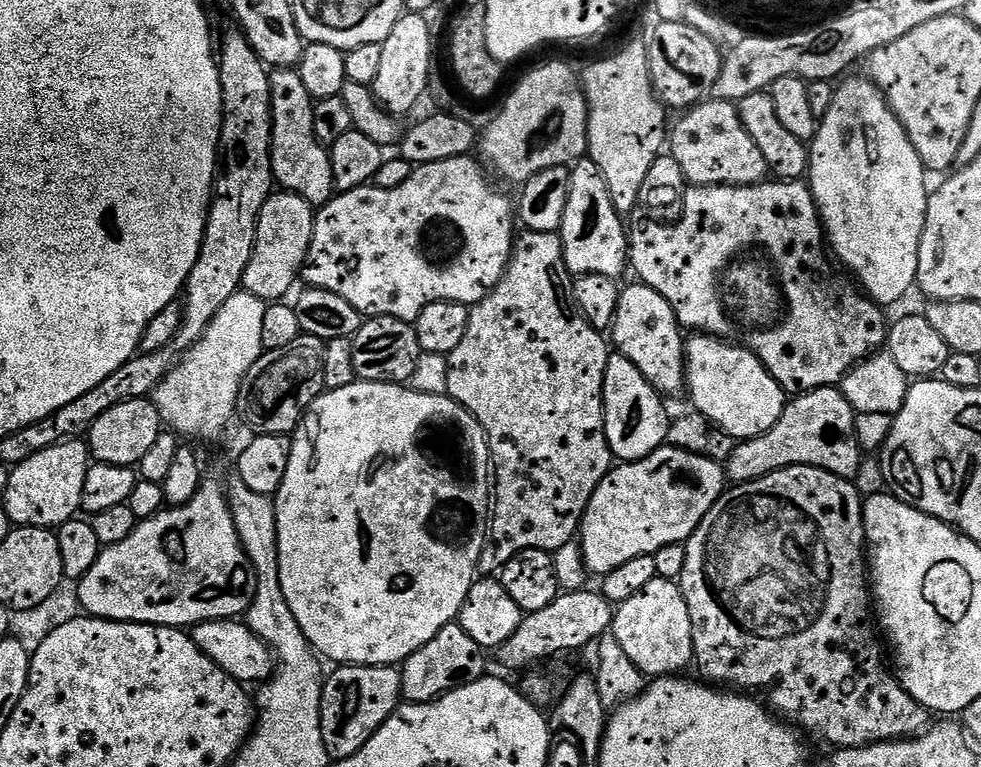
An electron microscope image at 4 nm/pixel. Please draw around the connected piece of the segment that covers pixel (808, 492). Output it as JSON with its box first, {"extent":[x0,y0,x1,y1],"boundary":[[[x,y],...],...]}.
{"extent":[678,466,929,749],"boundary":[[[794,466],[772,472],[749,484],[729,487],[720,495],[718,502],[714,502],[710,514],[702,518],[698,530],[694,530],[694,534],[686,542],[686,566],[678,583],[686,598],[686,606],[690,610],[694,664],[695,667],[700,667],[700,672],[704,675],[701,677],[705,681],[716,686],[727,686],[732,690],[768,688],[772,684],[772,693],[769,694],[767,703],[781,717],[787,718],[805,733],[813,732],[814,735],[821,736],[826,743],[836,744],[837,749],[862,748],[865,744],[903,740],[919,736],[929,727],[928,709],[923,708],[914,698],[910,698],[910,694],[906,694],[893,669],[889,665],[888,668],[884,665],[884,656],[880,653],[881,637],[874,623],[874,600],[870,595],[870,572],[866,567],[864,500],[851,479],[835,476],[821,468]]]}

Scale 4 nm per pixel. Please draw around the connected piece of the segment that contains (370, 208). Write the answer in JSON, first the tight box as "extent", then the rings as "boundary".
{"extent":[302,155,518,322],"boundary":[[[471,155],[458,158],[446,158],[442,162],[430,162],[411,169],[412,172],[401,184],[393,188],[376,188],[377,186],[365,186],[355,188],[349,192],[333,195],[327,204],[316,212],[316,225],[310,242],[310,250],[306,254],[306,262],[302,273],[302,280],[307,287],[330,290],[330,294],[338,294],[338,298],[346,298],[354,310],[358,310],[361,317],[371,318],[376,316],[393,316],[396,319],[414,322],[434,302],[458,302],[475,306],[481,300],[486,299],[498,286],[512,261],[512,249],[514,237],[518,232],[518,220],[514,215],[514,204],[507,200],[494,185],[488,181],[489,173],[482,167],[479,159],[472,160]]]}

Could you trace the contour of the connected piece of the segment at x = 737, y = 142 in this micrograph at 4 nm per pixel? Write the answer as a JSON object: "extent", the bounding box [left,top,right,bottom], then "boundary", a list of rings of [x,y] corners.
{"extent":[670,98,769,188],"boundary":[[[711,98],[687,109],[684,116],[670,132],[670,154],[682,166],[682,174],[689,185],[705,188],[711,184],[729,184],[737,188],[747,184],[761,183],[769,175],[766,158],[762,158],[762,150],[754,143],[754,138],[746,134],[746,126],[742,126],[740,110],[736,104],[725,100]]]}

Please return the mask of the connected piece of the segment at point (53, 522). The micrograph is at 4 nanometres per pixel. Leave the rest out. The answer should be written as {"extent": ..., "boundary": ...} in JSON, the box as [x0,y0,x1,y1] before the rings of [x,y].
{"extent":[2,438,90,530],"boundary":[[[73,438],[50,446],[11,469],[10,482],[2,497],[2,510],[13,525],[55,530],[81,511],[82,486],[89,467],[90,453],[83,439]]]}

